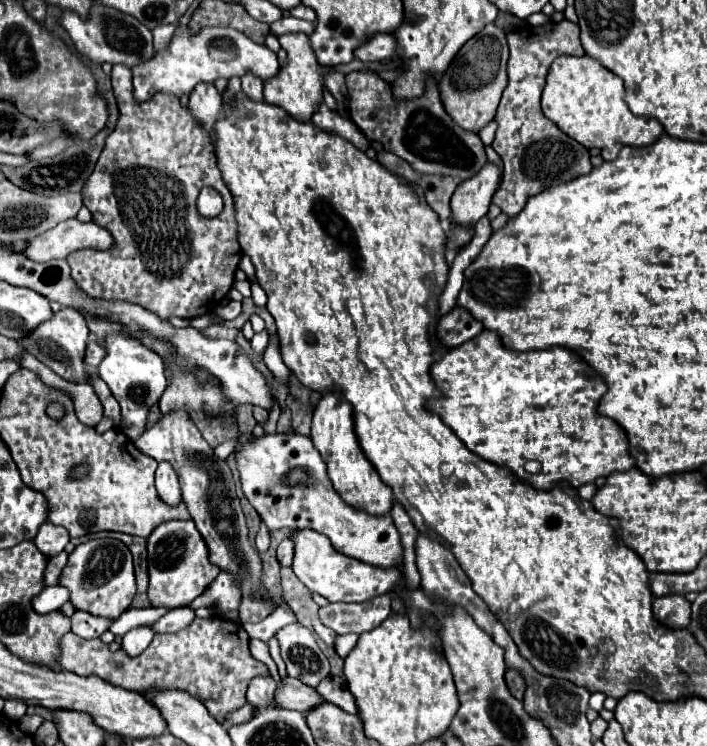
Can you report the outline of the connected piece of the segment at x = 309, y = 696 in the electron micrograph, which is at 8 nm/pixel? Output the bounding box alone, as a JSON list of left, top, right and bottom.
[276,678,326,712]

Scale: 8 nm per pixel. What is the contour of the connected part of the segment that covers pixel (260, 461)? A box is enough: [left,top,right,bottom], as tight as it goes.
[236,432,402,566]

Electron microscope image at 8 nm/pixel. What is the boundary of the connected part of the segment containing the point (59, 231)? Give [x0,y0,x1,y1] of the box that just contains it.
[24,218,114,262]

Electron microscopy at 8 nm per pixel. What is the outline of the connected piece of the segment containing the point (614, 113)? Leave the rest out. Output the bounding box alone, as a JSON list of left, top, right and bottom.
[542,56,664,148]

